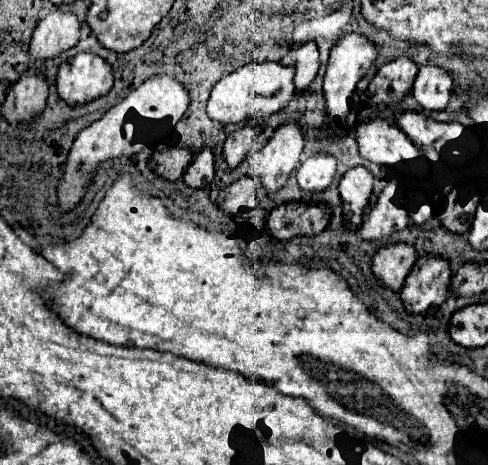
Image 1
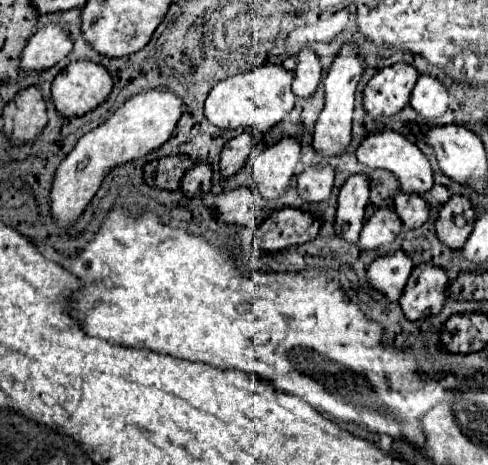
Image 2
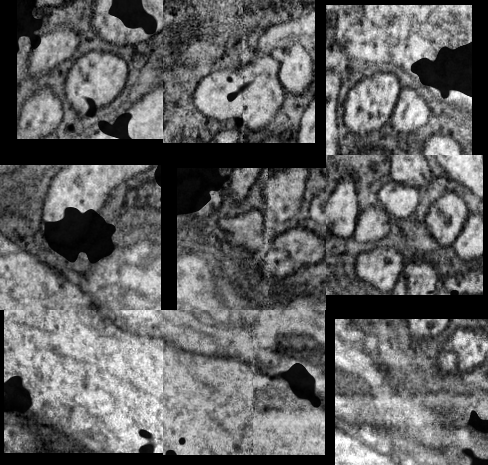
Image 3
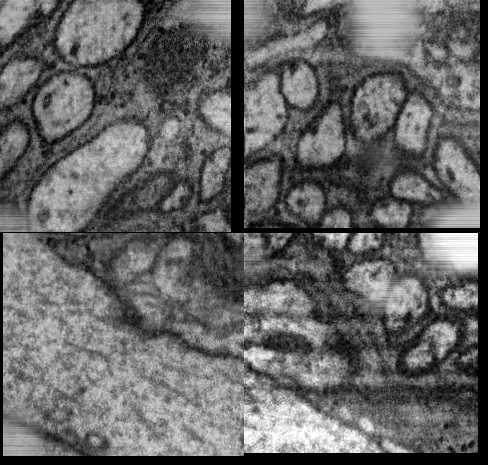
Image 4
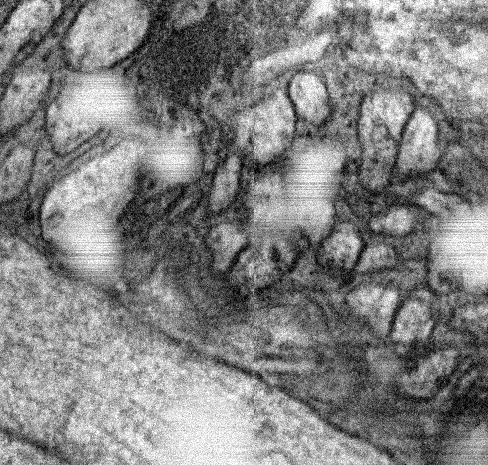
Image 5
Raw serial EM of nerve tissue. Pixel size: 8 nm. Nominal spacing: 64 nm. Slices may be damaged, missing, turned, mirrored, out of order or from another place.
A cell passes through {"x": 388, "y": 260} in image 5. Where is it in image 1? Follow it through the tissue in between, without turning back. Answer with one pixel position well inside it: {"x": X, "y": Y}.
{"x": 389, "y": 214}

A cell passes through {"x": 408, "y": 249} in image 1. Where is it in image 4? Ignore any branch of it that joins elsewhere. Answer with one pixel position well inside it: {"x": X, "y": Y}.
{"x": 372, "y": 278}

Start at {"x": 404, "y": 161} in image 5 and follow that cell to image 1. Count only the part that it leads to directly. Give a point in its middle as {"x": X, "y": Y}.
{"x": 432, "y": 88}

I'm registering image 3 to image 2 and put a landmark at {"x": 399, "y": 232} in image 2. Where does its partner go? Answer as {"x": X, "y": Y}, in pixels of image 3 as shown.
{"x": 393, "y": 217}

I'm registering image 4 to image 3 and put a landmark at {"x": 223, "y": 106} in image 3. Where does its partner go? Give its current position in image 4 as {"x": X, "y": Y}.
{"x": 221, "y": 118}

